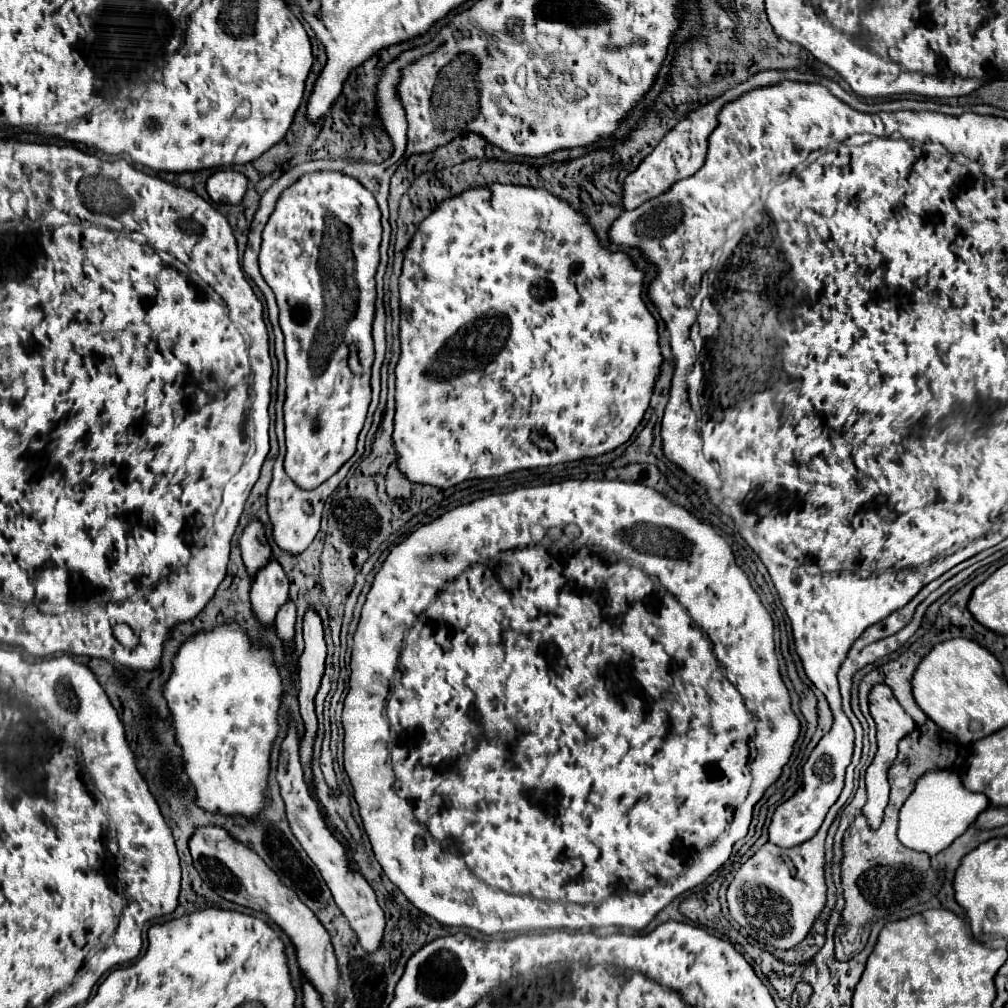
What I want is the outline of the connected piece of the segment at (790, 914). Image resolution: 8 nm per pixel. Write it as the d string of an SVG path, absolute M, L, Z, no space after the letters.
M815 833L809 841L791 849L765 843L747 863L741 865L727 889L727 903L731 917L749 937L777 949L791 949L805 939L825 905L825 835L827 833Z

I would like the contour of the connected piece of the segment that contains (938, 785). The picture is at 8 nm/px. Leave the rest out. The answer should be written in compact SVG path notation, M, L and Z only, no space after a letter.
M931 771L915 785L915 791L907 797L899 815L899 841L909 849L923 851L935 857L939 851L947 849L965 829L975 821L975 817L989 807L983 793L973 793L963 789L961 779L953 771Z

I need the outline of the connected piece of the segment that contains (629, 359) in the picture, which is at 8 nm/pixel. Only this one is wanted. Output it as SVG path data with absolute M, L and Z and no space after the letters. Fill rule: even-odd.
M489 185L467 189L467 193L443 201L419 225L419 231L415 233L415 237L407 247L403 273L399 277L401 359L395 367L397 409L395 409L393 445L399 455L397 465L401 473L405 473L407 479L413 483L427 483L439 489L447 489L465 479L499 477L517 469L535 469L583 457L597 457L623 445L633 435L635 427L643 419L645 409L649 407L651 391L663 357L657 343L657 321L647 311L641 299L641 285L645 273L635 269L625 253L621 251L611 253L605 247L601 247L593 229L587 229L587 257L579 253L579 257L575 257L575 265L563 265L563 269L539 269L539 265L523 261L523 257L519 257L519 253L511 249L511 241L507 241L507 233L503 233L503 225L507 225L511 217L515 217L515 209L511 209L511 185ZM533 429L543 429L555 441L555 451L539 449L529 437Z

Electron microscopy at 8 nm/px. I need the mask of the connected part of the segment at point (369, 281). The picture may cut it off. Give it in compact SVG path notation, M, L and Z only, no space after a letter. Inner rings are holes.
M319 171L319 173L309 173L303 175L297 183L293 183L287 191L283 191L283 195L279 197L279 203L273 211L273 215L269 217L265 229L263 229L263 245L261 245L261 253L259 253L259 267L261 273L267 281L267 285L273 289L275 297L277 297L277 305L279 305L279 323L285 335L285 355L287 355L287 399L285 399L285 437L287 437L287 457L285 457L285 471L287 475L303 489L315 489L319 487L323 481L327 481L333 473L337 473L337 469L349 461L355 453L357 447L357 437L363 429L365 423L365 415L367 415L367 407L371 403L371 365L375 359L375 349L373 349L373 337L371 337L371 329L373 329L373 319L375 319L375 301L377 301L377 289L375 289L375 273L379 267L379 243L381 243L381 211L377 207L375 197L353 177L343 175L343 173L331 173L331 171ZM329 321L341 321L343 323L343 335L341 337L331 337L329 339ZM343 337L351 337L355 341L355 345L359 347L359 361L363 363L363 373L355 375L349 369L349 347L343 341Z

